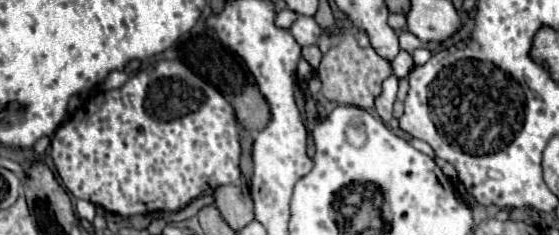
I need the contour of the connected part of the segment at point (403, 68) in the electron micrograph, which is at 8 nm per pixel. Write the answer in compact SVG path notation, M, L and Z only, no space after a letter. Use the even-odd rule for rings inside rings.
M401 51L393 61L391 61L391 67L393 67L393 73L399 77L399 79L405 79L411 69L415 67L413 65L413 57L407 53L407 51Z

